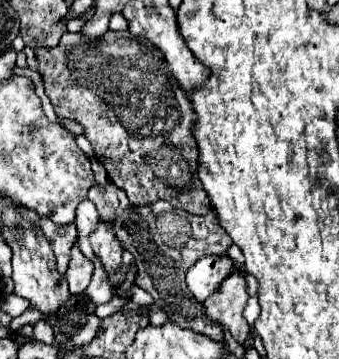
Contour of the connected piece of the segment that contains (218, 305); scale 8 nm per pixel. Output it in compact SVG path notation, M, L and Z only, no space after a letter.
M231 271L227 279L219 285L219 291L215 295L209 295L205 299L205 309L207 315L221 323L239 343L245 343L249 339L249 323L243 317L243 309L247 305L249 293L247 293L247 283L245 277L237 271Z

